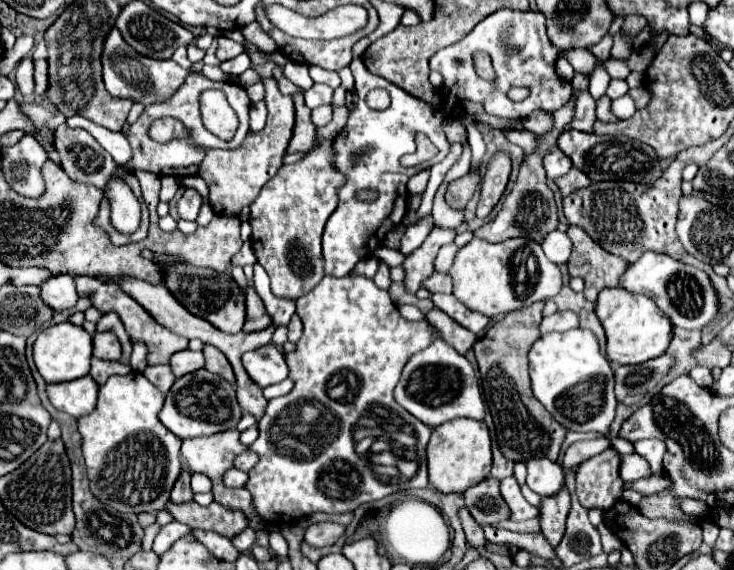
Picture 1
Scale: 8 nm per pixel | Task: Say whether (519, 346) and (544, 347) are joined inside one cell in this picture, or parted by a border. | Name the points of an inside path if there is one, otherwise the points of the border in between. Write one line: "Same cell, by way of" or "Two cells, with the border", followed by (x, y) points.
Two cells, with the border (541, 335), (540, 339), (532, 345), (529, 352), (531, 388), (534, 397), (562, 425)

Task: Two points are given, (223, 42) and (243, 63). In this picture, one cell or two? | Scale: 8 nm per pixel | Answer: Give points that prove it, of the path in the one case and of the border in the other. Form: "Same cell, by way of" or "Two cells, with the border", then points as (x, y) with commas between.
Two cells, with the border (221, 62), (229, 61), (230, 59), (235, 59), (238, 55), (241, 55), (244, 52)

